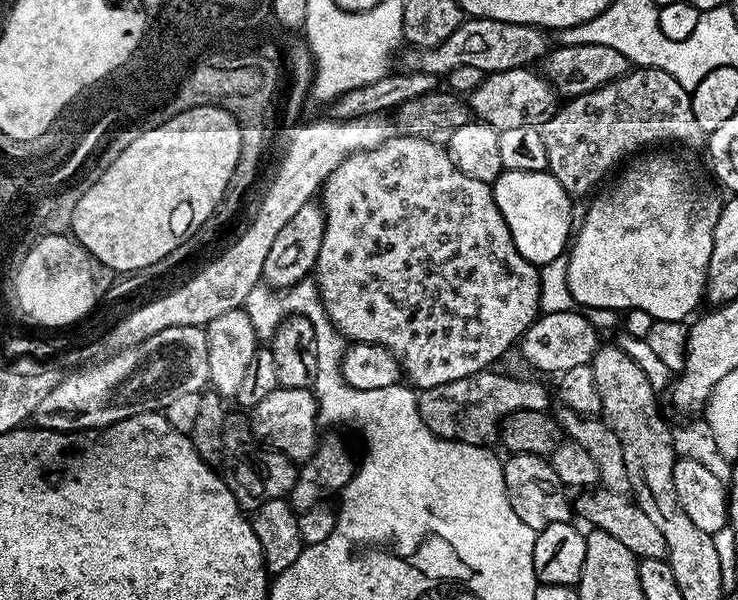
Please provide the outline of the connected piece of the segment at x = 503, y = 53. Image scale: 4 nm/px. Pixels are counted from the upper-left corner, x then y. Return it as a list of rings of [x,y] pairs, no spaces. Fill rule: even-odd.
[[[466,18],[442,42],[433,48],[408,50],[404,56],[403,67],[414,72],[425,72],[437,78],[447,77],[448,72],[458,70],[462,66],[474,66],[484,72],[501,72],[515,68],[527,68],[543,61],[550,51],[549,33],[535,24],[515,24],[514,22],[498,22],[490,18]]]

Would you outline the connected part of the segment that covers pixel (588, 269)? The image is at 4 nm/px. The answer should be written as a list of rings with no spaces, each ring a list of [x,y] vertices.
[[[643,156],[636,158],[641,160],[633,159],[603,191],[591,197],[592,205],[585,210],[584,221],[579,221],[566,256],[568,289],[573,301],[584,310],[644,310],[653,320],[684,322],[705,299],[704,284],[708,280],[714,226],[720,217],[722,200],[703,188],[692,177],[691,170],[683,168],[674,157]]]

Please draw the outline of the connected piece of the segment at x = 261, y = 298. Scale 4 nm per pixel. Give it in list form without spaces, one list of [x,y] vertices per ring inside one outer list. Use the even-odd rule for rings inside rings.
[[[311,279],[300,281],[293,288],[277,291],[267,286],[257,286],[250,290],[246,301],[246,311],[250,322],[254,326],[257,337],[271,338],[276,333],[276,327],[288,316],[305,316],[314,326],[316,335],[316,353],[318,354],[318,370],[320,376],[340,376],[346,355],[346,340],[337,332],[335,326],[328,320],[328,315],[320,299],[320,289]]]

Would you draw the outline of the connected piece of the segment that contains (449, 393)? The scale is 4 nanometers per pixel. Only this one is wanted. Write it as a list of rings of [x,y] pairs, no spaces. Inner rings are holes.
[[[485,370],[458,378],[458,382],[445,384],[435,393],[430,420],[437,433],[447,440],[457,440],[463,444],[496,446],[501,443],[506,425],[523,412],[546,412],[553,406],[552,396],[544,384],[536,380],[519,380],[516,376],[503,376],[497,370]]]

